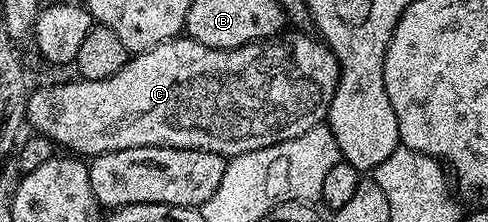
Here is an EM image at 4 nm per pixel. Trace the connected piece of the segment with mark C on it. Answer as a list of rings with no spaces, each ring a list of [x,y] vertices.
[[[307,33],[284,34],[282,37],[264,39],[257,43],[250,43],[244,47],[235,47],[232,51],[225,49],[213,49],[201,45],[195,39],[180,37],[170,39],[161,45],[157,45],[148,51],[140,51],[128,58],[127,64],[113,77],[104,79],[81,79],[76,78],[75,83],[55,83],[52,87],[39,87],[27,96],[26,122],[35,126],[34,130],[45,138],[51,139],[60,148],[68,147],[68,152],[79,157],[94,157],[104,155],[110,151],[121,149],[137,149],[138,147],[176,147],[177,149],[189,149],[190,151],[208,151],[224,157],[260,151],[269,145],[277,145],[281,141],[289,141],[293,137],[301,137],[309,129],[320,126],[326,120],[327,110],[333,101],[333,93],[339,84],[341,68],[335,59],[335,52],[326,43],[318,38],[310,39]]]

